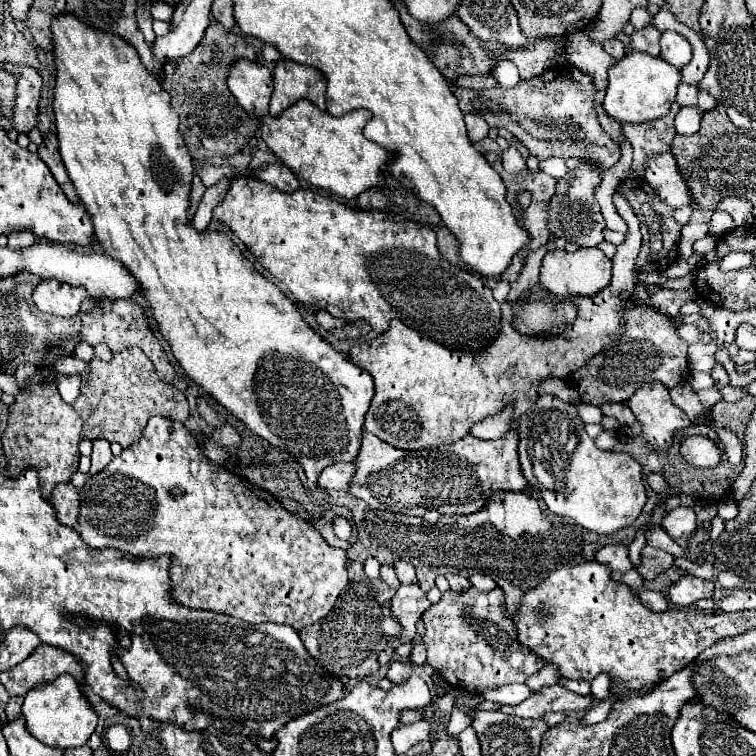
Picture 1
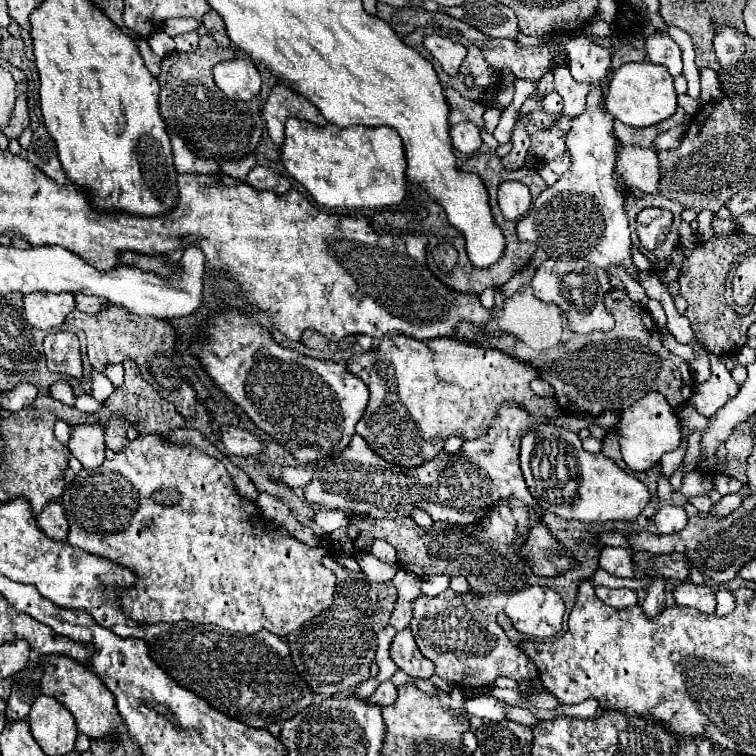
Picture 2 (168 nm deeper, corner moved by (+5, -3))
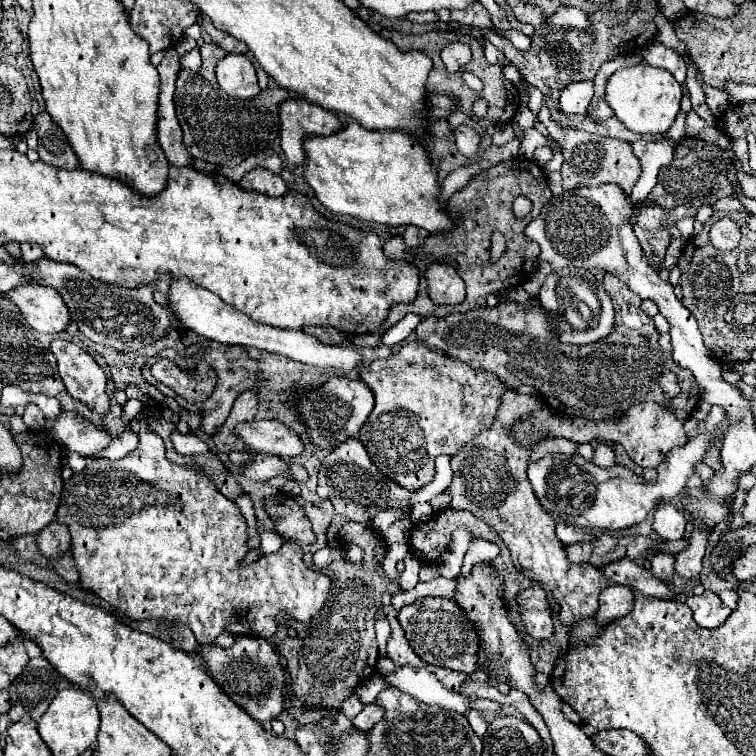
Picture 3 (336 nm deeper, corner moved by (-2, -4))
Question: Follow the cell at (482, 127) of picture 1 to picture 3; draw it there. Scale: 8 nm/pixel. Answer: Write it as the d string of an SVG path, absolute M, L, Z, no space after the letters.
M459 125L453 133L455 133L455 139L457 139L459 153L463 153L465 157L475 157L477 151L479 151L477 145L481 141L479 133L473 127L467 127L467 125Z

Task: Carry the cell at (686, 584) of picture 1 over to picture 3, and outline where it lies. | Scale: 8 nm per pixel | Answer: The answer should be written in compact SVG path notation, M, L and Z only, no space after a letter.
M705 591L703 595L689 595L687 605L693 611L693 619L703 629L715 629L725 623L725 619L733 613L713 591Z

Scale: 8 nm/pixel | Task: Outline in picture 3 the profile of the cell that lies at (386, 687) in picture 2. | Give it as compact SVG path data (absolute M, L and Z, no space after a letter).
M369 703L363 707L363 711L353 719L353 727L361 733L367 733L377 721L383 717L383 709L379 709L375 703Z

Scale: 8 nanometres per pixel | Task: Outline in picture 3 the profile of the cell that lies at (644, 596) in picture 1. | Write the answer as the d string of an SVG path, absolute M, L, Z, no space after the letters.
M659 551L651 557L651 573L655 573L655 577L669 581L675 573L675 555L667 553L667 551Z

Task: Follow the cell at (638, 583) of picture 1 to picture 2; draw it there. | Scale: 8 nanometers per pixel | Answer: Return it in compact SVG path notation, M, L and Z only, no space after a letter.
M596 586L596 596L612 608L628 608L628 606L636 604L636 592L628 590L628 588L612 590L606 586Z

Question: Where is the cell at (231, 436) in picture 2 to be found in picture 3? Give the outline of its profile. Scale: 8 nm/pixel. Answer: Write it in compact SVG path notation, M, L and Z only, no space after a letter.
M275 419L239 423L235 427L235 433L241 437L251 453L263 451L281 459L303 453L303 439L293 429Z

